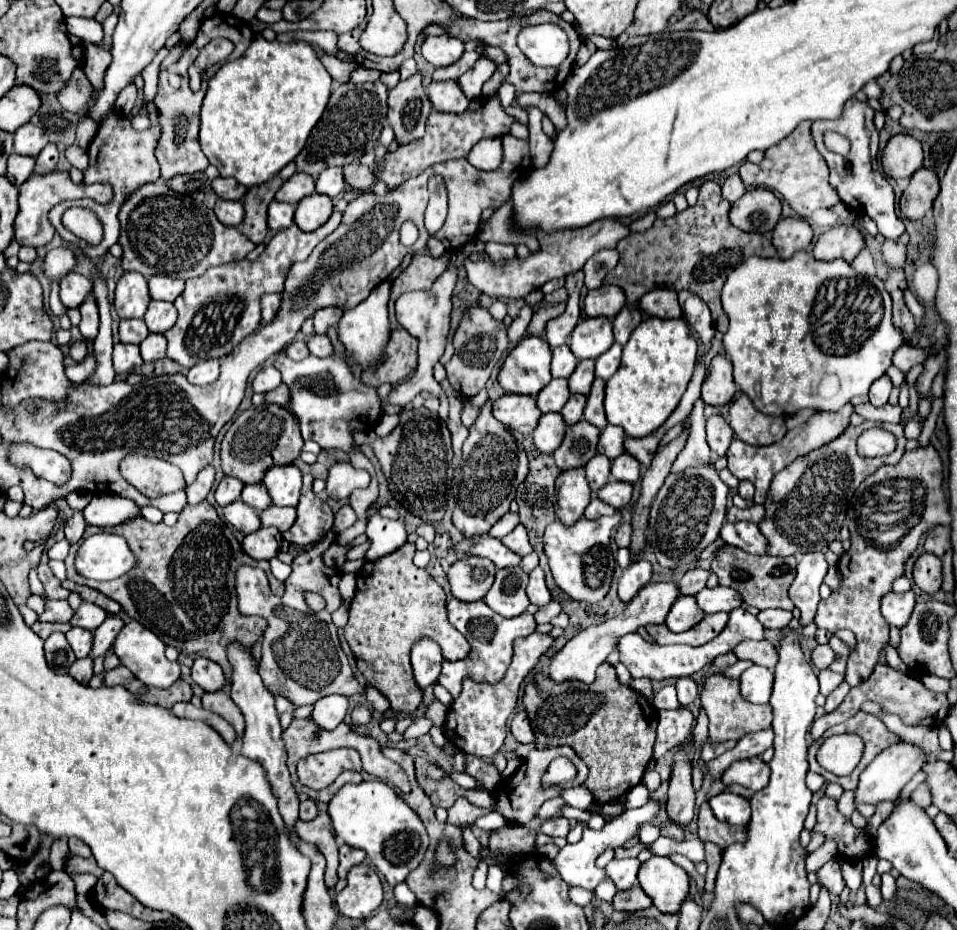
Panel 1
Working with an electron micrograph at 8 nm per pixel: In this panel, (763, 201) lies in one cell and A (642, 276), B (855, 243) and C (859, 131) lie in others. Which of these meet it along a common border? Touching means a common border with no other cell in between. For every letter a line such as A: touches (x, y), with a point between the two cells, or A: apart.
A: touches (742, 229)
B: apart
C: apart

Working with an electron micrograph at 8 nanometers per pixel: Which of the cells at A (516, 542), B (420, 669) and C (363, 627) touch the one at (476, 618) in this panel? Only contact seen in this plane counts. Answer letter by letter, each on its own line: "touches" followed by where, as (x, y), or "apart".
A: apart
B: touches (440, 670)
C: touches (460, 632)

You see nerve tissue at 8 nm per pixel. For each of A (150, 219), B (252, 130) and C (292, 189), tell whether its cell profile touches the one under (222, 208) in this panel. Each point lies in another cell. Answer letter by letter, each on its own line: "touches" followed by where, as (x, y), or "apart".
A: touches (223, 223)
B: apart
C: apart

